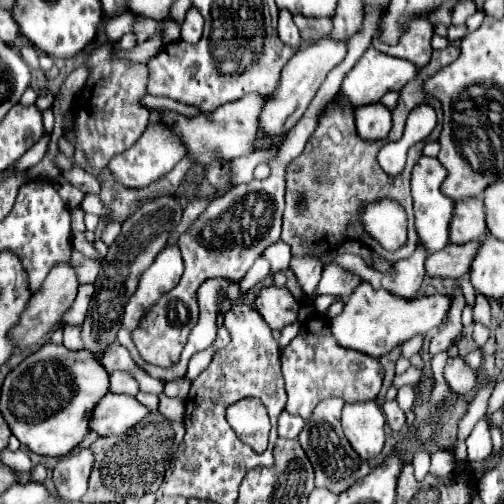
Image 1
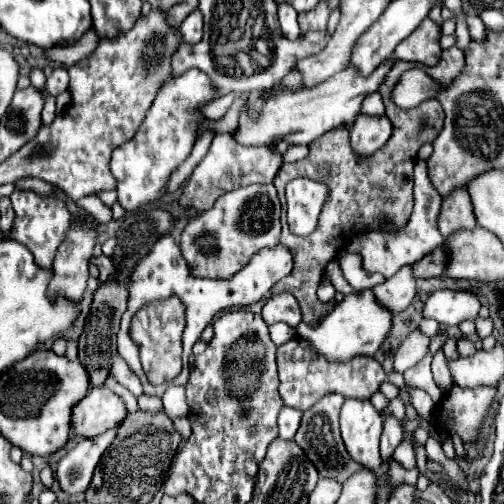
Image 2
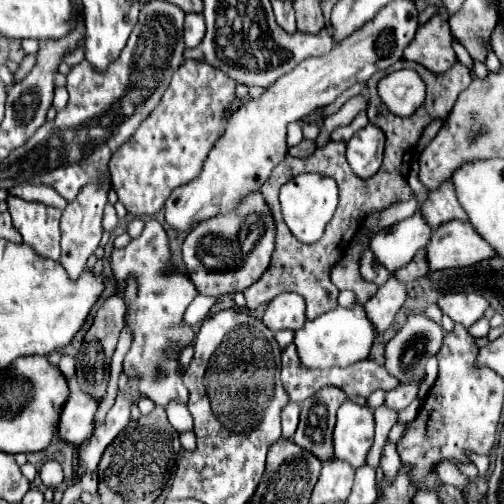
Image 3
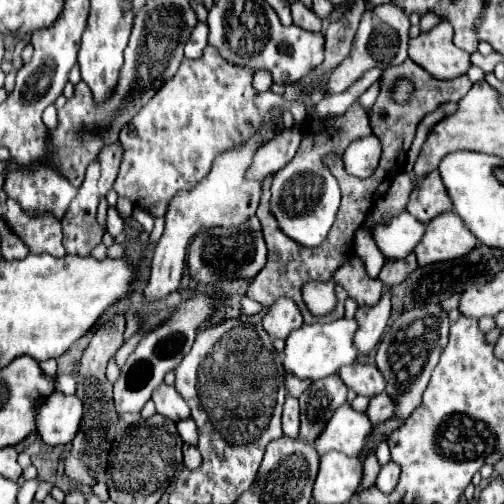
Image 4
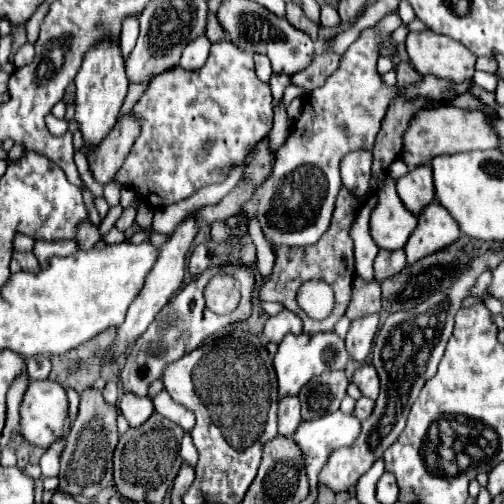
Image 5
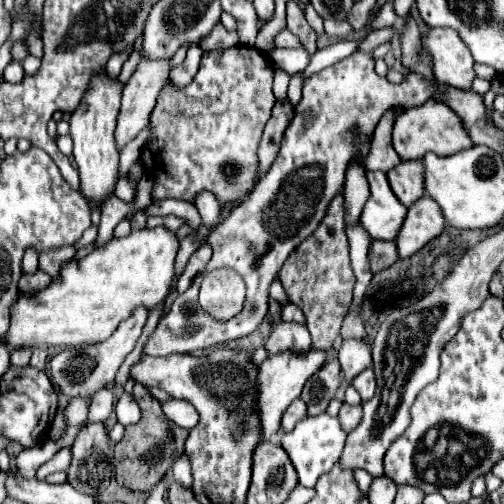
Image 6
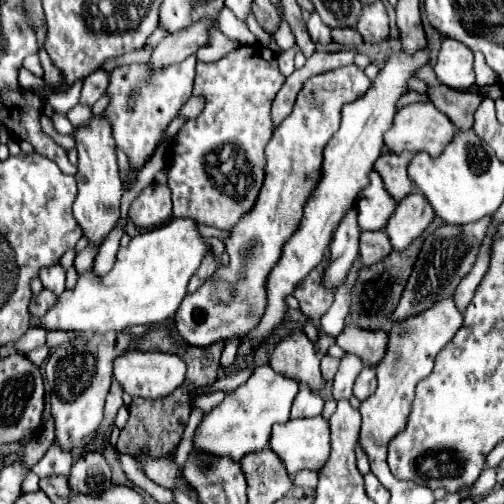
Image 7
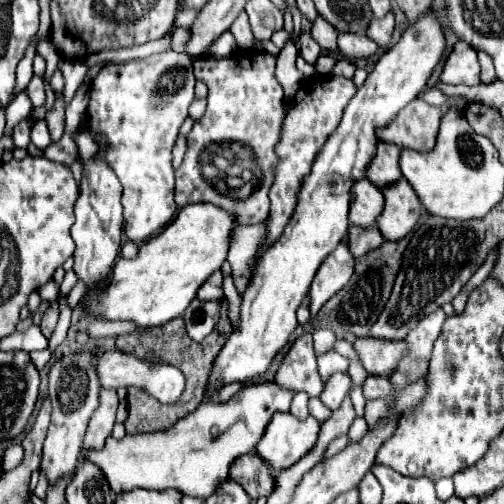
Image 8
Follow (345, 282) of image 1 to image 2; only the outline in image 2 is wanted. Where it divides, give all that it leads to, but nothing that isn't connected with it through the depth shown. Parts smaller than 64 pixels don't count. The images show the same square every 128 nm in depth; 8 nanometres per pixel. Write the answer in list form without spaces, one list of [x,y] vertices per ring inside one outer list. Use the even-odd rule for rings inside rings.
[[[342,254],[340,268],[342,268],[342,274],[344,274],[346,282],[354,290],[374,288],[376,284],[384,282],[384,278],[380,274],[368,274],[368,272],[364,272],[364,268],[360,264],[360,256],[356,256],[356,254]]]

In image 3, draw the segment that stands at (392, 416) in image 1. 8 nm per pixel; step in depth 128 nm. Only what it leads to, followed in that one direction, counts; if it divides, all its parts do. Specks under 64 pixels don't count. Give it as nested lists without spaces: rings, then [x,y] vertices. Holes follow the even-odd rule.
[[[386,442],[382,448],[382,458],[380,458],[380,468],[384,470],[384,476],[394,478],[398,468],[400,468],[400,456],[396,452],[396,444],[394,442]]]

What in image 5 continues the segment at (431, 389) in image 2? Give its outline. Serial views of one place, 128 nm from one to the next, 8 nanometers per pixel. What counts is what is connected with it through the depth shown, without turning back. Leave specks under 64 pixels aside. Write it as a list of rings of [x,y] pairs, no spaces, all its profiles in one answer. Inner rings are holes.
[[[360,398],[356,402],[356,408],[354,408],[354,414],[360,418],[360,420],[366,420],[374,410],[374,402],[370,398]]]

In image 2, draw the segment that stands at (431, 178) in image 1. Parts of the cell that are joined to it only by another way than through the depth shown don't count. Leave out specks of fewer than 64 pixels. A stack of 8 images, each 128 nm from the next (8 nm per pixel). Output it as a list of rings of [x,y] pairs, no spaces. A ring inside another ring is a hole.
[[[416,160],[413,182],[414,207],[412,216],[410,216],[408,224],[396,236],[384,236],[382,232],[364,232],[360,236],[354,236],[348,242],[346,252],[354,252],[354,254],[362,256],[362,268],[366,272],[380,272],[384,278],[390,278],[404,264],[414,264],[422,256],[432,252],[432,248],[438,248],[440,244],[444,244],[444,236],[438,230],[438,214],[440,214],[440,206],[442,206],[442,196],[436,192],[434,184],[428,176],[426,160]]]

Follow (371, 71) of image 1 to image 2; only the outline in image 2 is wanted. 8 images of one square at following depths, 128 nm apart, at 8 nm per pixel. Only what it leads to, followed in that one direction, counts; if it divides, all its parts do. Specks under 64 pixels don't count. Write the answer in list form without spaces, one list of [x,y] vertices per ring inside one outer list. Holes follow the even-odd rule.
[[[386,60],[370,76],[362,76],[356,68],[350,66],[350,68],[338,72],[336,76],[328,78],[326,82],[322,82],[310,90],[296,90],[296,92],[272,90],[266,94],[266,102],[260,110],[260,116],[250,114],[250,108],[248,108],[250,100],[248,100],[240,108],[238,126],[232,132],[234,140],[242,146],[264,146],[264,144],[276,144],[280,140],[286,140],[288,144],[310,144],[312,140],[316,140],[324,132],[328,132],[344,122],[352,124],[356,114],[360,112],[362,100],[368,94],[378,92],[380,84],[384,82],[384,78],[392,70],[392,66],[394,66],[394,60]]]

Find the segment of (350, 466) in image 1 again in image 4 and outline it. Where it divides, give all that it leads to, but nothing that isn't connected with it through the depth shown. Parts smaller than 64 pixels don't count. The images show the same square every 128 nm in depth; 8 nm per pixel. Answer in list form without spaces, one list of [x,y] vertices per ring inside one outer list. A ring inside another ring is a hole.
[[[334,374],[312,382],[300,396],[300,438],[312,444],[326,428],[330,416],[346,402],[346,384]]]

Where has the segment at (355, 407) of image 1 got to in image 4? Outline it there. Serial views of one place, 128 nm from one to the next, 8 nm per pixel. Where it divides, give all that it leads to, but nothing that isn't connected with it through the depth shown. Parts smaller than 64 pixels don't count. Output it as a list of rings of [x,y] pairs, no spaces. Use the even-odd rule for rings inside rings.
[[[342,404],[330,418],[328,428],[324,428],[314,448],[320,454],[328,450],[336,450],[336,452],[344,452],[346,456],[358,456],[370,432],[372,432],[370,418],[362,412],[356,412],[350,404]]]

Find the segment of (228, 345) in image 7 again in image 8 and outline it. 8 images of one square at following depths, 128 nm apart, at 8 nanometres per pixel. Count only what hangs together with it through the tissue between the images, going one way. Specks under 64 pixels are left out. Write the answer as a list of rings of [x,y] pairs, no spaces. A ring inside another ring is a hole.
[[[232,275],[223,276],[223,292],[224,298],[227,299],[229,303],[228,317],[232,328],[235,329],[239,324],[239,313],[242,297],[234,285]]]

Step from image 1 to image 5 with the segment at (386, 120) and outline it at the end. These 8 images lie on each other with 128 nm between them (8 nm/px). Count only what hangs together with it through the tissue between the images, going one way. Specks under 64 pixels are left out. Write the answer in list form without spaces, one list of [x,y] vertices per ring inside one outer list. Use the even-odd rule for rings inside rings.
[[[370,150],[348,152],[340,164],[342,184],[346,188],[352,188],[352,192],[356,192],[356,196],[366,198],[368,184],[370,184],[370,168],[372,168],[372,152]]]

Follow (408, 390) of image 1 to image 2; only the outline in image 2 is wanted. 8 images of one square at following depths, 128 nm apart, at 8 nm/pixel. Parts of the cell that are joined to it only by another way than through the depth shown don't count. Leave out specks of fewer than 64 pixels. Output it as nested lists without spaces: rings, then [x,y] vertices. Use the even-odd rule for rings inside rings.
[[[396,396],[394,400],[390,400],[390,406],[382,412],[382,416],[386,416],[386,412],[394,412],[394,416],[398,418],[406,418],[406,404],[402,402],[400,396]]]

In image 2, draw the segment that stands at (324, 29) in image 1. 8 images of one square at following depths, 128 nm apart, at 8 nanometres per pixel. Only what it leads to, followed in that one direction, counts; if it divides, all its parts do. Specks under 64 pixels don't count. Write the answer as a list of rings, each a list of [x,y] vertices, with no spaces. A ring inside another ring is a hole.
[[[318,4],[312,12],[304,12],[304,14],[298,14],[298,24],[300,24],[300,30],[302,34],[310,32],[310,30],[324,30],[326,28],[326,22],[328,22],[328,4]]]

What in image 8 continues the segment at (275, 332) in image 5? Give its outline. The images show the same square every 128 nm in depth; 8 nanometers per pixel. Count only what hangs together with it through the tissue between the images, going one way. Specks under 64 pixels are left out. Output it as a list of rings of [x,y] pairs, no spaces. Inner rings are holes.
[[[302,334],[294,340],[274,380],[282,388],[290,388],[292,392],[304,390],[308,396],[320,396],[320,392],[324,390],[324,382],[318,374],[312,334]]]

